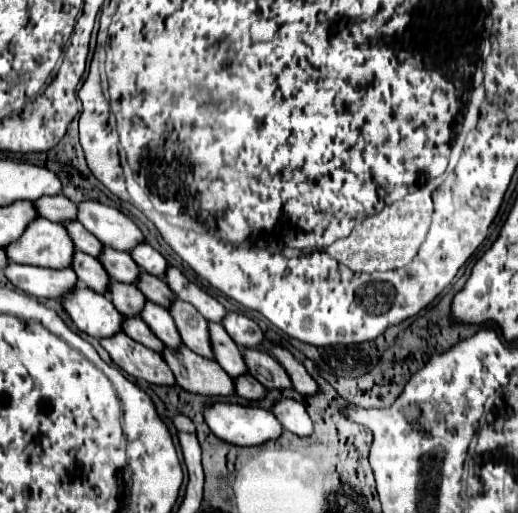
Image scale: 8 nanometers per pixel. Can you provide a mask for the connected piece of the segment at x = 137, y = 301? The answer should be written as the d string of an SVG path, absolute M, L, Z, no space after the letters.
M114 280L110 282L108 298L116 306L116 310L126 316L138 316L146 302L146 296L136 288L136 284L126 286L124 282L114 282Z

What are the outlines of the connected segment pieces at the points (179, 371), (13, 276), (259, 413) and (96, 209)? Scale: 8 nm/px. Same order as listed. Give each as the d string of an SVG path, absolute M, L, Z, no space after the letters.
M166 346L160 354L170 366L176 384L184 390L204 396L228 396L234 392L232 378L218 366L218 362L202 358L186 346Z
M8 262L4 276L22 292L36 298L58 300L76 284L76 274L72 268L66 270L42 270L38 266L18 266Z
M212 402L202 408L212 434L234 446L258 446L282 434L282 424L270 410L232 402Z
M94 200L78 204L78 222L90 230L104 246L128 252L136 244L144 242L138 226L120 210L104 206Z

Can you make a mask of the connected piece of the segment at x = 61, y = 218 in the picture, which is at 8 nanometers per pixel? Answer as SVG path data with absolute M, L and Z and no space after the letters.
M46 196L38 198L34 202L34 208L38 210L40 216L44 216L50 222L66 222L66 220L76 220L76 204L70 202L66 196Z

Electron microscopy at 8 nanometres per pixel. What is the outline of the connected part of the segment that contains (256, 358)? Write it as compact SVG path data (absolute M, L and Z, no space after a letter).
M246 348L242 350L244 362L248 368L248 374L254 376L262 386L266 388L292 388L288 374L284 368L274 362L274 358L258 348Z

